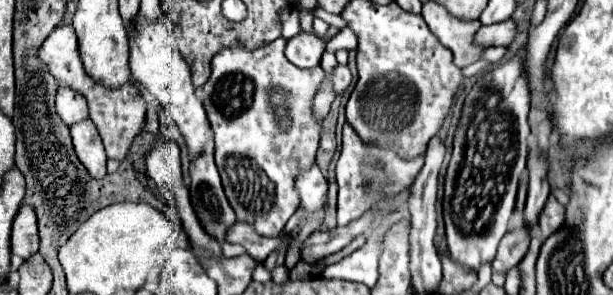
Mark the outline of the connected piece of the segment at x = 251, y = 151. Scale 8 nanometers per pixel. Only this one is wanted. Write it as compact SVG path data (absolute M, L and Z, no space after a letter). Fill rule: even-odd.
M275 39L263 47L257 47L253 51L245 49L243 45L231 45L219 51L211 59L211 77L203 85L203 107L207 111L211 129L215 133L215 145L217 145L217 169L223 181L225 195L237 215L239 221L249 223L259 235L263 237L279 237L285 223L289 217L297 211L299 207L299 193L293 187L293 179L299 173L299 169L307 169L315 163L315 151L319 145L319 133L323 121L315 117L313 109L313 99L321 89L321 83L325 79L333 81L333 93L339 95L351 85L351 71L347 65L337 65L333 75L329 77L321 67L313 67L311 71L295 67L287 57L285 57L285 39ZM271 85L279 85L291 93L291 103L289 103L289 115L293 119L293 127L285 133L281 131L273 107L269 105L267 99L267 89Z

